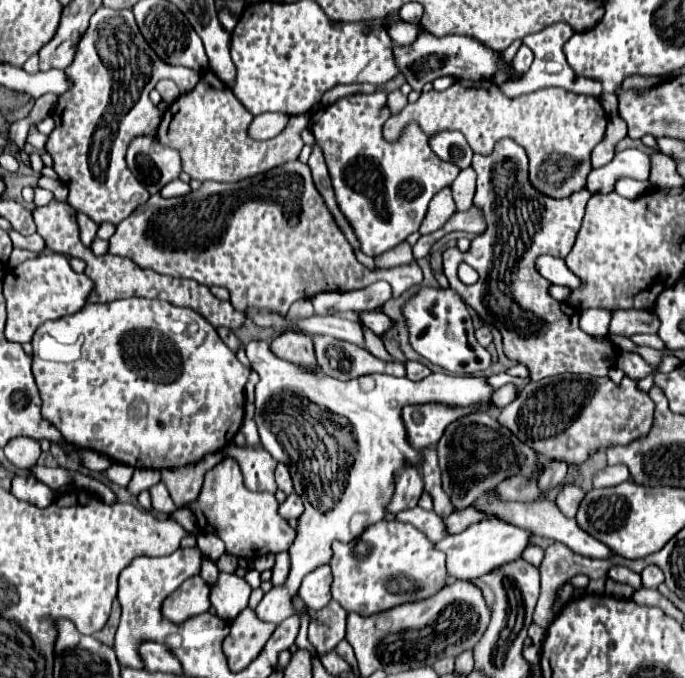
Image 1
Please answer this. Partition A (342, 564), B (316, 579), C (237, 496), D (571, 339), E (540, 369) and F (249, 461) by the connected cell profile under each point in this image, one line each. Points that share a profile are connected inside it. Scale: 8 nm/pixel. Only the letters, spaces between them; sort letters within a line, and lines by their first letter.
A
B
C
D E
F

